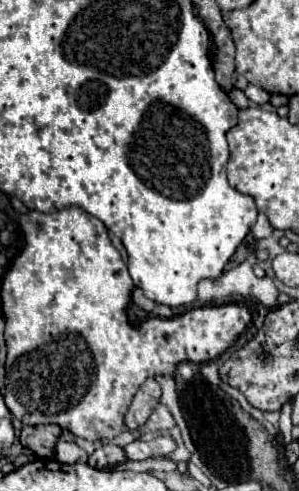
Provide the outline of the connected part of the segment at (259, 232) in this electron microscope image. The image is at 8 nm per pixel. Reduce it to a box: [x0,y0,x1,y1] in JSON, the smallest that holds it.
[251,214,273,238]

